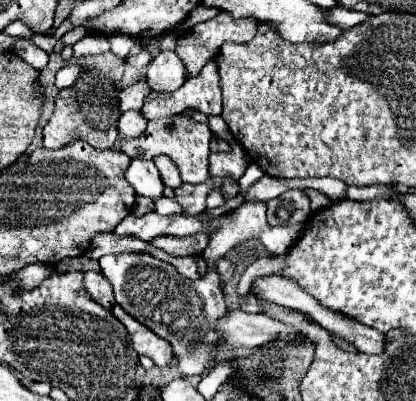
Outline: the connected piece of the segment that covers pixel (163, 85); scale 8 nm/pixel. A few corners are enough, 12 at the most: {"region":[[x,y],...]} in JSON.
{"region":[[161,51],[147,69],[147,85],[177,91],[187,71],[173,51]]}

